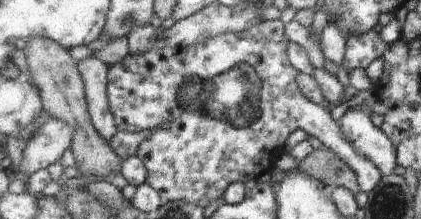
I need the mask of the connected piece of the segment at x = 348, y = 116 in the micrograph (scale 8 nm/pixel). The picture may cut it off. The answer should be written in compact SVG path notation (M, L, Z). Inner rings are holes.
M356 107L347 110L340 119L345 137L349 138L363 155L366 155L385 176L396 173L398 149L382 128L376 127L371 113Z

